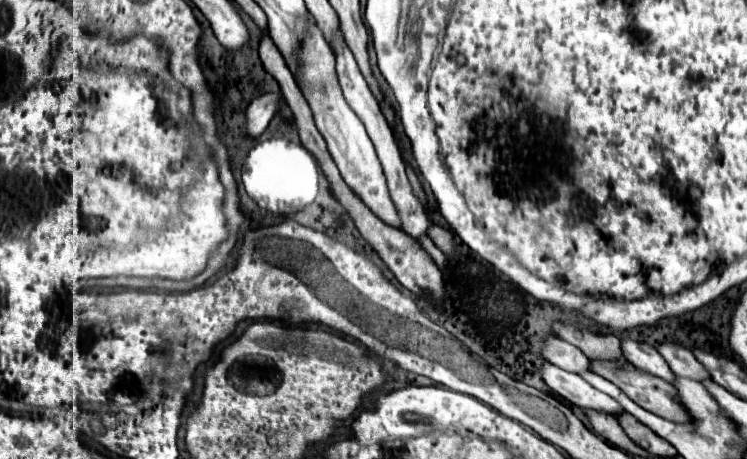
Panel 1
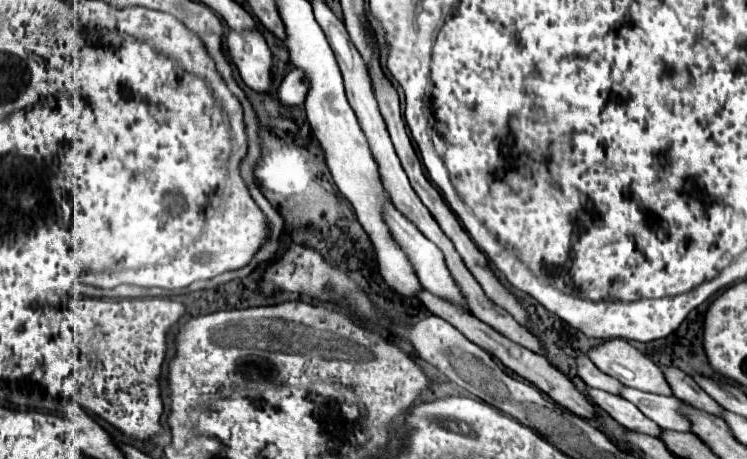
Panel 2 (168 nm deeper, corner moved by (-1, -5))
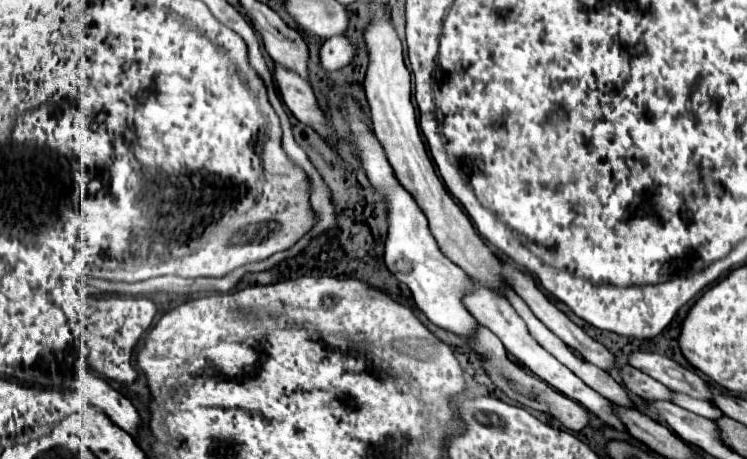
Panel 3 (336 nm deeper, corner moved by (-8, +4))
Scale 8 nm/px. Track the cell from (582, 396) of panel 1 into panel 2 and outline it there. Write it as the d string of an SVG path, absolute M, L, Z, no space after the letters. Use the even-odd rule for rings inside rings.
M589 388L587 392L589 400L593 400L595 406L603 408L607 414L611 414L619 424L623 424L625 428L633 430L633 432L641 432L641 434L649 434L649 436L661 436L663 430L649 420L635 404L631 404L629 400L621 398L621 396L613 396L595 388Z

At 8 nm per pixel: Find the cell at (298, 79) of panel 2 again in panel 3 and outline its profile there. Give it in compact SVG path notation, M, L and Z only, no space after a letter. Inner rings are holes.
M342 35L326 39L320 49L320 65L324 71L336 71L352 63L354 57L356 57L356 45Z

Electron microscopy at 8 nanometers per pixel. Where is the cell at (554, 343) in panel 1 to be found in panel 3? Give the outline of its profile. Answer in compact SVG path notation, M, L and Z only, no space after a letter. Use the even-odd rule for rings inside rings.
M622 365L618 367L618 377L620 377L620 383L632 393L632 395L638 395L642 399L662 399L662 401L668 401L668 387L664 387L662 383L654 381L652 377L644 375L642 371L630 367L630 365Z

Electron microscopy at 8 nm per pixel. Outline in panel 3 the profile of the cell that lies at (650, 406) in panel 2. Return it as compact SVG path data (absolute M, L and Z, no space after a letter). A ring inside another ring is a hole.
M672 391L672 397L670 397L670 403L678 405L678 407L684 407L686 411L692 411L700 417L706 417L706 419L720 419L720 409L706 401L706 399L694 399L694 397L688 397L688 395L680 395L676 391Z

